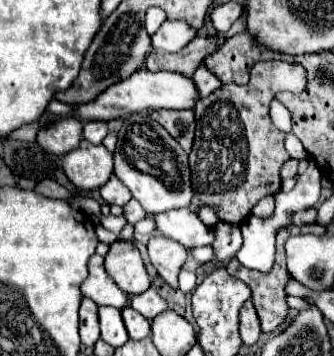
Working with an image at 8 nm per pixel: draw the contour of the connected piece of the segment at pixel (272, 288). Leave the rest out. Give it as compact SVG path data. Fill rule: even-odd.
M312 223L312 225L302 225L302 227L286 225L286 227L282 227L282 229L276 233L276 263L274 263L274 267L272 267L272 271L270 271L268 275L242 267L242 265L238 263L238 259L232 259L232 261L226 265L226 271L228 271L230 275L234 275L236 279L244 281L244 283L252 289L252 303L254 303L254 307L256 307L256 313L258 313L260 321L262 321L262 331L264 331L264 333L272 333L272 331L276 329L276 325L280 325L280 323L286 319L286 315L288 315L288 305L286 305L286 301L284 301L284 295L286 295L286 293L284 293L284 285L286 285L288 279L290 279L290 273L288 273L286 263L284 263L282 243L286 243L290 237L298 235L298 229L312 229L312 227L316 227L316 223Z

